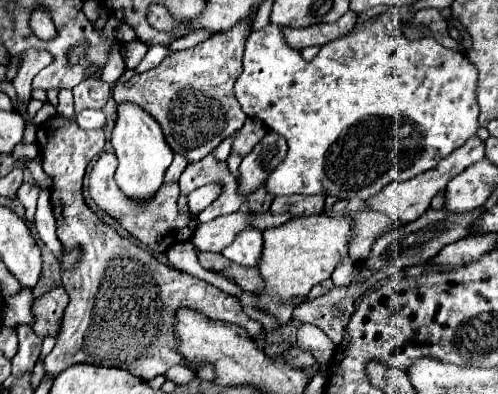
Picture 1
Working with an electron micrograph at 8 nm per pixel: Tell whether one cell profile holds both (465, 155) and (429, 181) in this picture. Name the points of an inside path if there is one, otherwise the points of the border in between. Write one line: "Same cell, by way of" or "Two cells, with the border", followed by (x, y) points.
Same cell, by way of (450, 174)

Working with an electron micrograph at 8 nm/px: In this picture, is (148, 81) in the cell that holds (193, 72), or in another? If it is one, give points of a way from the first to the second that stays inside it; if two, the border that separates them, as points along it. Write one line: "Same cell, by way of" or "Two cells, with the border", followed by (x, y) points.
Same cell, by way of (184, 79), (173, 88)

